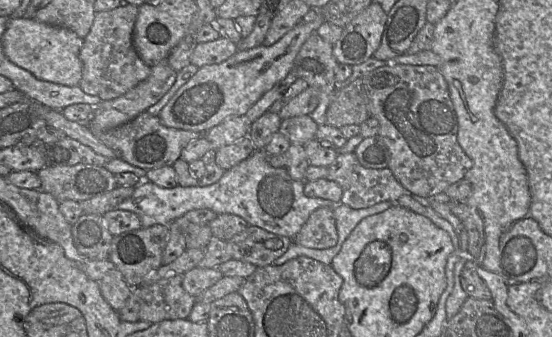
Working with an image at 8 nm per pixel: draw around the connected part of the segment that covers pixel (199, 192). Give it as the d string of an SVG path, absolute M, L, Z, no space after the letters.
M255 150L247 159L226 170L218 182L209 186L183 187L177 185L174 188L164 188L149 180L142 180L135 187L133 194L120 203L117 208L137 214L144 228L153 225L169 226L173 221L189 211L210 209L216 214L237 215L243 218L249 225L259 227L278 236L292 239L301 230L313 211L320 207L329 207L331 210L334 210L339 204L342 204L341 202L333 202L327 199L307 197L304 194L303 187L304 182L291 178L285 168L272 167L268 162L268 156L264 150Z

